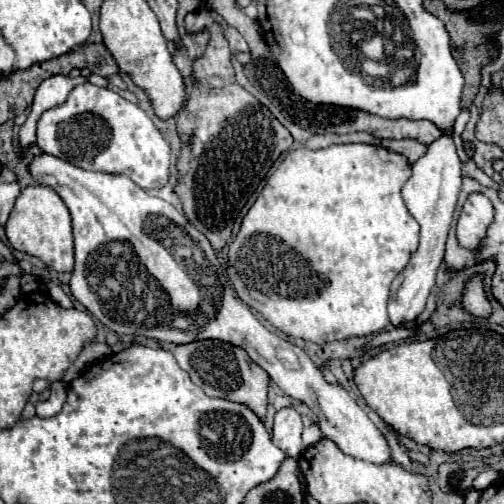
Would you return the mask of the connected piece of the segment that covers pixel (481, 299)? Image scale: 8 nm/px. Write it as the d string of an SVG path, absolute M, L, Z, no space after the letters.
M474 278L472 282L468 282L468 286L464 290L464 308L472 316L488 316L490 314L490 304L486 300L484 286L482 286L480 278Z

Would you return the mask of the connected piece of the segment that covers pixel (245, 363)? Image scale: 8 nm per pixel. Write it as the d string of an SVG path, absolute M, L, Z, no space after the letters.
M200 340L200 342L190 342L190 344L184 344L184 346L176 346L174 348L174 358L180 364L180 368L190 374L192 382L196 386L200 386L208 396L244 404L262 422L266 420L270 378L260 366L256 366L248 358L248 354L242 348L232 346L228 342L220 342L220 340Z

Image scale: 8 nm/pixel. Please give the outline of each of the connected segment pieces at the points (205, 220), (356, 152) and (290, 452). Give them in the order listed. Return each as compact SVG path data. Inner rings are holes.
M212 24L210 28L212 28L212 36L210 36L208 48L204 56L194 62L196 88L192 90L188 104L176 118L176 130L180 138L180 156L176 162L176 170L180 178L174 186L174 192L180 196L186 218L200 232L204 232L212 248L218 252L228 242L234 218L244 208L248 196L258 188L258 184L268 174L272 164L278 160L282 152L286 152L292 146L294 140L290 132L272 116L272 112L266 106L262 106L248 90L244 90L234 80L234 68L230 64L230 50L228 50L226 38L222 36L222 28L220 24Z
M338 144L330 146L326 150L308 150L308 148L298 148L292 150L284 156L276 172L268 178L264 190L248 210L248 214L242 220L240 232L236 234L234 242L230 244L228 250L228 276L234 284L234 290L238 292L240 300L258 310L274 328L282 330L288 336L310 340L316 344L326 344L342 338L352 338L352 336L368 336L382 332L388 326L388 314L386 314L386 302L390 294L390 284L400 270L408 264L412 252L418 248L418 222L408 214L406 204L400 196L400 188L404 182L410 178L410 164L404 156L390 152L382 146L372 146L372 144Z
M282 408L276 412L274 416L274 432L272 432L272 440L274 444L284 450L284 454L288 458L300 458L300 454L304 452L302 440L302 418L294 408Z

